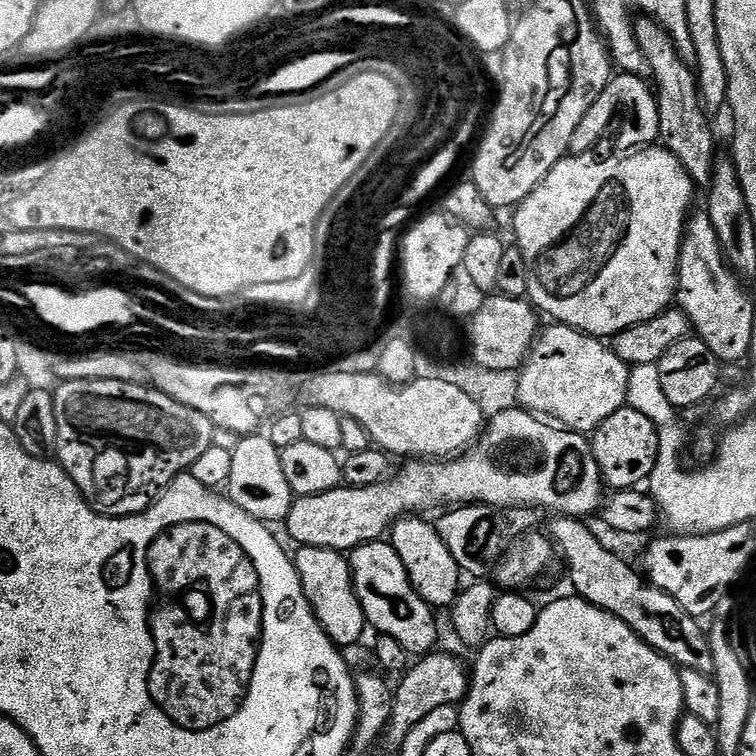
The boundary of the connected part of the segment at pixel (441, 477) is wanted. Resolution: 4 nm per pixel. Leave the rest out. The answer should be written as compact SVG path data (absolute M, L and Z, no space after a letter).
M515 406L507 409L502 413L493 415L491 419L485 423L483 431L479 439L467 451L451 459L441 459L437 462L435 459L416 458L408 464L400 473L389 475L387 480L378 482L374 486L362 486L361 488L350 488L341 486L323 492L322 494L314 494L313 496L302 496L292 501L292 508L288 511L286 527L288 527L288 536L293 540L293 545L301 548L329 548L335 552L351 553L352 549L360 544L369 544L371 540L379 540L391 529L397 520L404 519L409 514L423 513L423 508L436 508L439 504L448 504L444 506L463 506L466 504L482 504L489 508L497 510L505 510L504 508L549 508L552 514L561 516L575 516L577 518L588 518L592 511L599 509L602 504L602 495L600 491L605 491L606 485L600 476L600 467L594 458L594 450L592 449L589 437L587 435L571 431L563 426L557 426L555 423L549 422L547 419L541 418L537 413L530 412L526 408Z

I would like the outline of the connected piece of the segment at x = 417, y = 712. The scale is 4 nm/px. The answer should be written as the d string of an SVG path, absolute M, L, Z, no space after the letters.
M433 650L426 656L419 657L399 677L400 685L395 685L393 700L393 710L390 714L388 727L384 729L382 735L382 748L399 753L401 744L414 726L421 722L422 718L429 717L434 710L452 705L459 705L464 697L468 695L468 685L470 683L470 672L456 656L451 656L448 652Z

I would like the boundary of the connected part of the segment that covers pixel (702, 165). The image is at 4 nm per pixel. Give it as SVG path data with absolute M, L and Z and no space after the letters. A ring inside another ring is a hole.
M640 18L634 24L634 44L644 55L648 68L652 71L651 79L655 84L658 122L660 123L659 143L674 154L678 162L690 174L693 185L708 186L712 183L714 166L718 159L716 153L716 136L712 133L709 113L704 110L700 97L700 85L696 82L693 65L683 60L672 35L664 29L663 23L656 18ZM660 87L660 88L659 88Z

